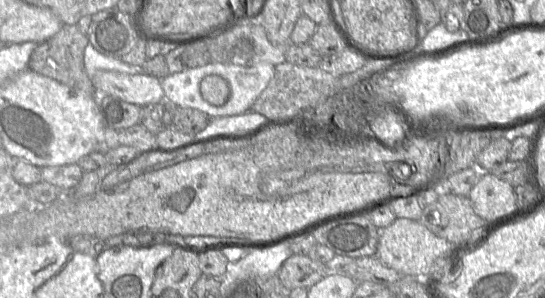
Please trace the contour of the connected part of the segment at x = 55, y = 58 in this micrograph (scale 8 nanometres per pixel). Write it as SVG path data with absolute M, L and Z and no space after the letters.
M76 24L63 25L54 36L38 43L31 53L28 67L38 74L95 96L95 88L84 66L84 49L88 43L88 35L83 34Z

